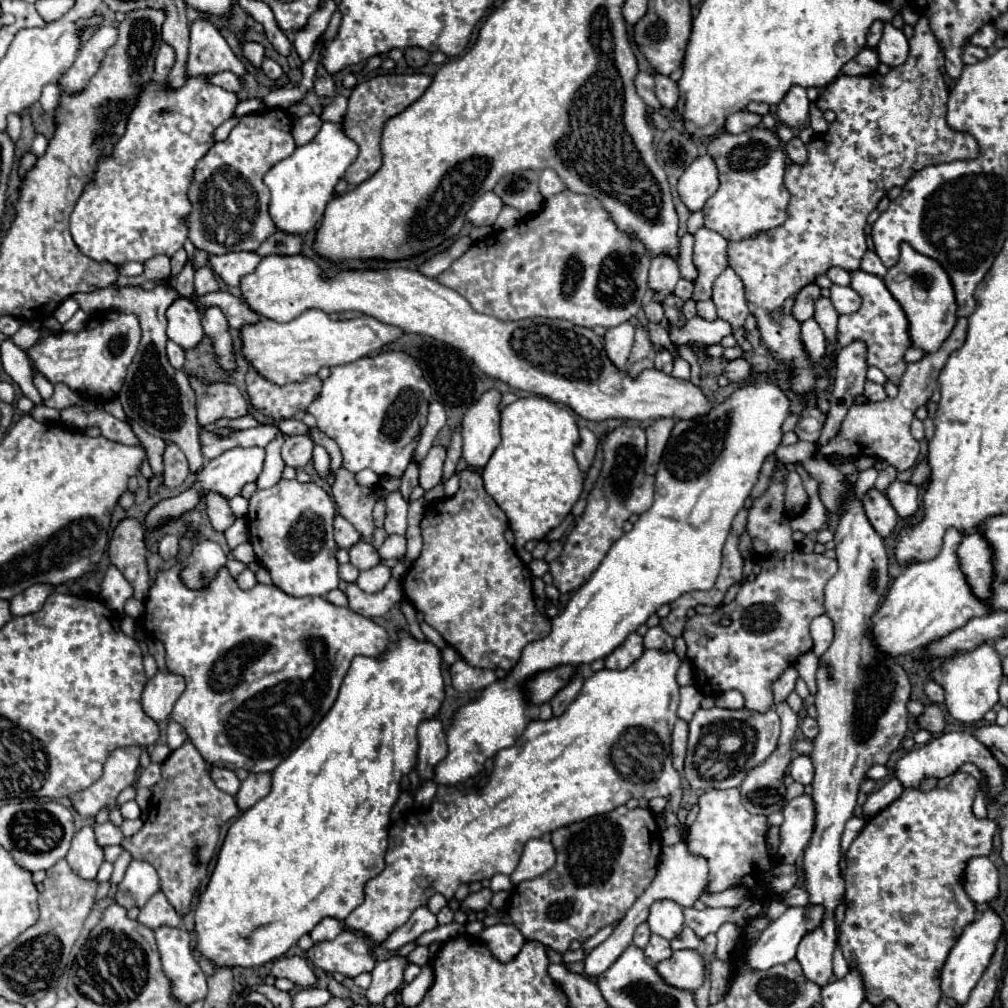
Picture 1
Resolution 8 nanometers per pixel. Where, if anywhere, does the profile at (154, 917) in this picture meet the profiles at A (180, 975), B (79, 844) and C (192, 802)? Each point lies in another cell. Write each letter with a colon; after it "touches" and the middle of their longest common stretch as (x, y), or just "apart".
A: touches (168, 925)
B: apart
C: touches (170, 903)

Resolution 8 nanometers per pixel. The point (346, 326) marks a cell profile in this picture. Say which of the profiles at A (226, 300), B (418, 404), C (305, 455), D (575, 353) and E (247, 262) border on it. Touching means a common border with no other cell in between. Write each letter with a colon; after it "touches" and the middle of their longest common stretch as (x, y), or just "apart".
A: touches (249, 323)
B: touches (356, 359)
C: apart
D: touches (294, 317)
E: apart

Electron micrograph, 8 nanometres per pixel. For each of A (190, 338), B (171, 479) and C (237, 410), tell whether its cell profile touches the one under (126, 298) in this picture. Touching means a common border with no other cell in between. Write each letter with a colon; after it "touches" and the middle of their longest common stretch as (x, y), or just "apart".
A: touches (166, 319)
B: touches (181, 451)
C: touches (195, 401)

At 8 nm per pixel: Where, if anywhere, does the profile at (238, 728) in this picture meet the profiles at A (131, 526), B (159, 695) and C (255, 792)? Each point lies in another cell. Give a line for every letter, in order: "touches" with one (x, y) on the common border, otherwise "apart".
A: touches (148, 589)
B: touches (183, 690)
C: touches (259, 772)

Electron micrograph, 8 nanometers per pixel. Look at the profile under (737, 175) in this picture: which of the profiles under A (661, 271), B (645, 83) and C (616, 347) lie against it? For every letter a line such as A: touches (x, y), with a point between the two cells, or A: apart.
A: apart
B: apart
C: apart

